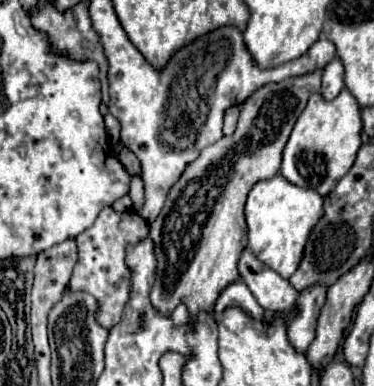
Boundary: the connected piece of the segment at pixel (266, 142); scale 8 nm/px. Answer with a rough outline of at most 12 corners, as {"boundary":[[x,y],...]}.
{"boundary":[[321,71],[259,87],[149,227],[151,303],[213,313],[247,193],[279,173]]}

